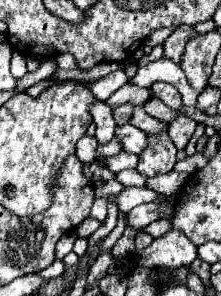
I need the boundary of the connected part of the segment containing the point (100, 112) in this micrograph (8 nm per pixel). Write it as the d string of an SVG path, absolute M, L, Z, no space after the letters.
M96 100L92 104L92 116L94 116L94 124L96 124L98 144L108 144L112 140L114 128L116 128L116 122L112 118L112 112L110 112L108 104L102 102L102 100Z

